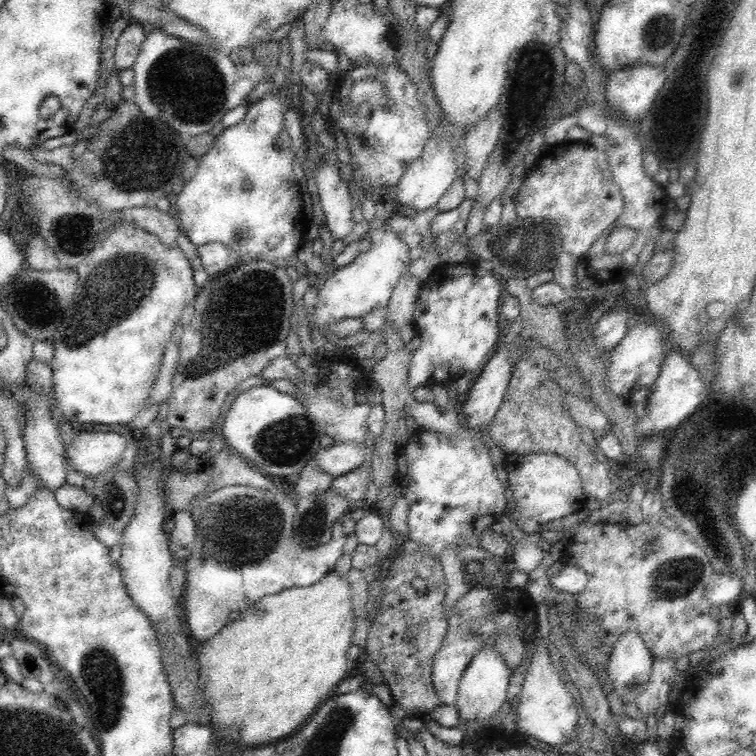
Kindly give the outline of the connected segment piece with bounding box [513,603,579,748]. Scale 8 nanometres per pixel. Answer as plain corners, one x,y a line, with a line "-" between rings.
544,603
537,605
538,628
535,631
535,649
519,692
518,718
513,727
558,748
561,744
570,743
571,738
576,735
579,707
574,703
574,696
566,688
566,682
560,672
550,661
552,651
548,638
551,629
547,618
549,608

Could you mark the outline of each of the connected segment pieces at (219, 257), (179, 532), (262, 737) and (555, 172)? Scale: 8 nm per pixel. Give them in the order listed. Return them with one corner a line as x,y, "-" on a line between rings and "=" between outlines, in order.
206,242
197,246
203,268
208,275
244,262
239,254
221,242
=
190,508
178,510
174,515
174,530
172,530
169,539
169,549
173,556
178,558
188,558
192,552
192,544
195,542
196,531
194,528
194,519
=
332,570
316,584
260,598
238,620
229,621
220,632
196,646
198,673
204,684
204,719
212,726
217,742
232,738
254,748
282,740
306,724
317,707
335,695
338,682
346,676
346,651
355,630
351,590
348,577
=
589,142
560,143
550,145
543,150
538,159
528,168
524,181
517,193
512,196
512,200
518,217
546,218
554,221
559,228
563,251
573,254
578,259
583,258
594,241
610,229
624,210
624,199
620,187
613,181
606,151
596,149

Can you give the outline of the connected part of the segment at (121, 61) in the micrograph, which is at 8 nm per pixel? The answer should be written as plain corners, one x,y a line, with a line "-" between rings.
129,21
115,46
114,67
118,71
132,68
146,34
147,26

